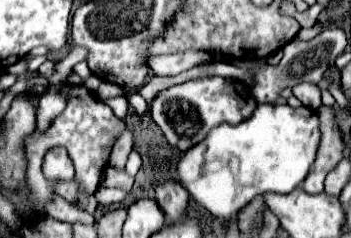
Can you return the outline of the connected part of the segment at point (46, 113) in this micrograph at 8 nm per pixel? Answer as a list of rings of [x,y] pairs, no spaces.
[[[49,91],[49,95],[41,97],[39,101],[39,125],[37,127],[47,127],[47,123],[63,109],[63,97],[59,95],[59,91]]]

